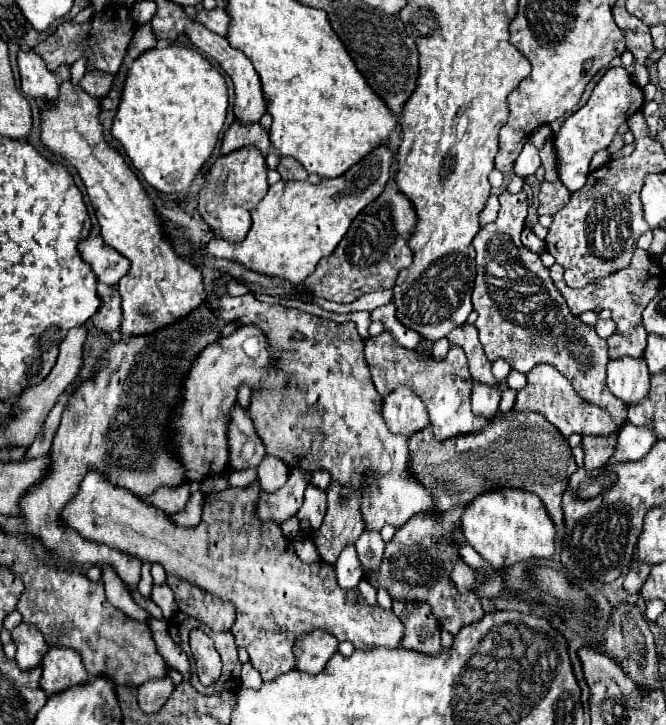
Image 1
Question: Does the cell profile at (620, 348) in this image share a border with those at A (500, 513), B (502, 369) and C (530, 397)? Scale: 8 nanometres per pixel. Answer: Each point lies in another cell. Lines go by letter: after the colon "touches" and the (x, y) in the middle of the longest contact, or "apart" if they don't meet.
A: apart
B: apart
C: apart

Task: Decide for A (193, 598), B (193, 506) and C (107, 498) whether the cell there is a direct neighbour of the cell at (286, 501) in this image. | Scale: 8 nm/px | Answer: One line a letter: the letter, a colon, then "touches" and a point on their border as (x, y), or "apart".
A: apart
B: apart
C: touches (257, 513)

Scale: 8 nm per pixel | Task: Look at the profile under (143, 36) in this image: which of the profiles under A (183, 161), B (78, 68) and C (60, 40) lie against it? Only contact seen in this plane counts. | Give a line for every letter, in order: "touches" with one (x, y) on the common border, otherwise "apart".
A: touches (143, 53)
B: apart
C: touches (129, 45)

